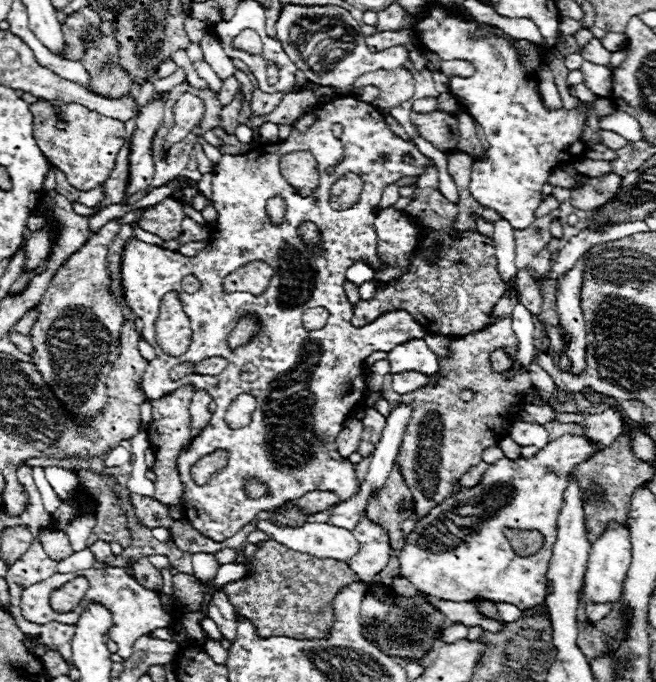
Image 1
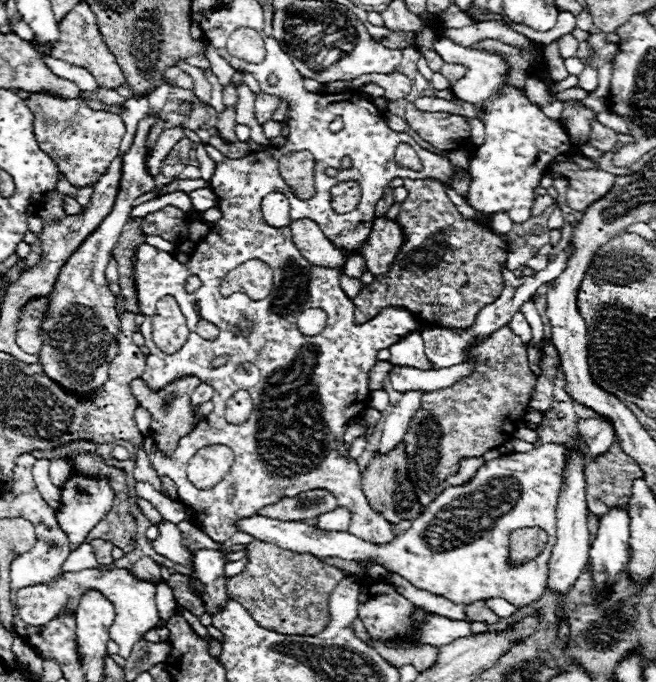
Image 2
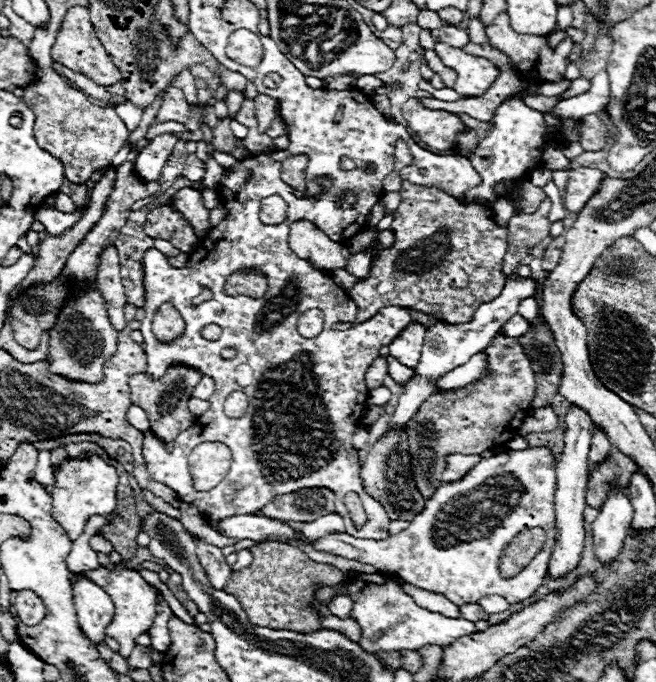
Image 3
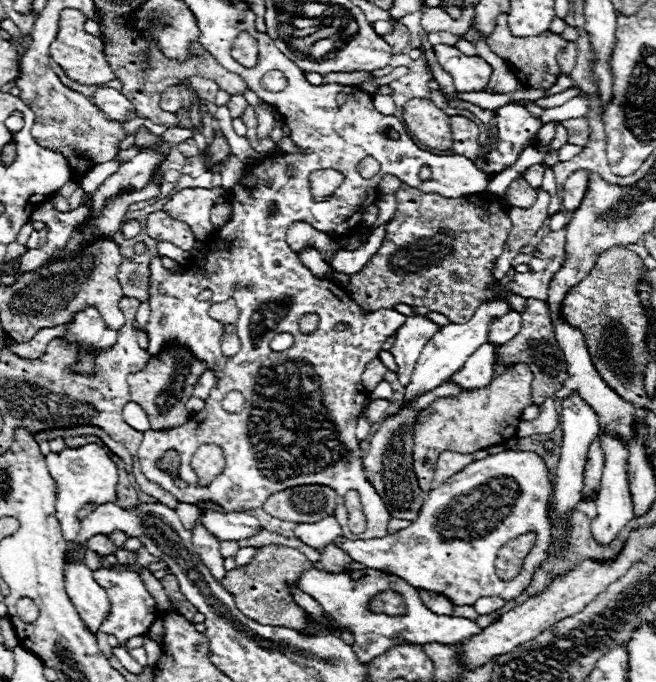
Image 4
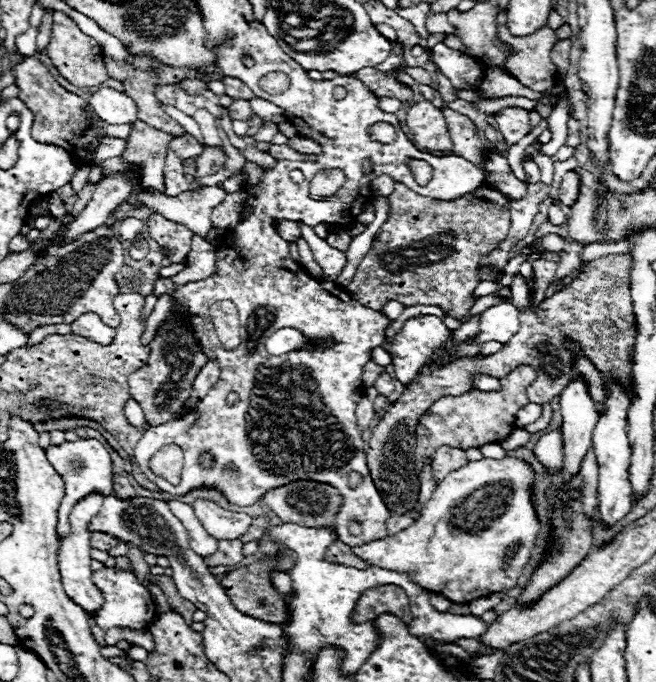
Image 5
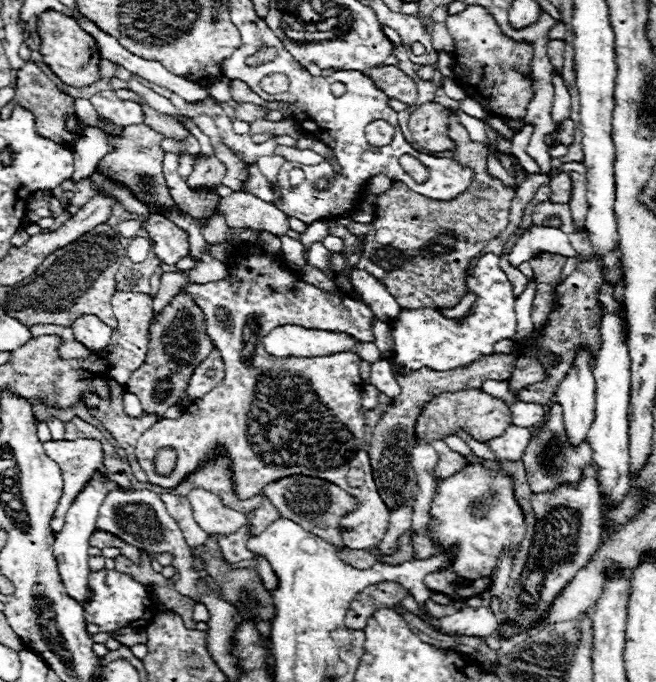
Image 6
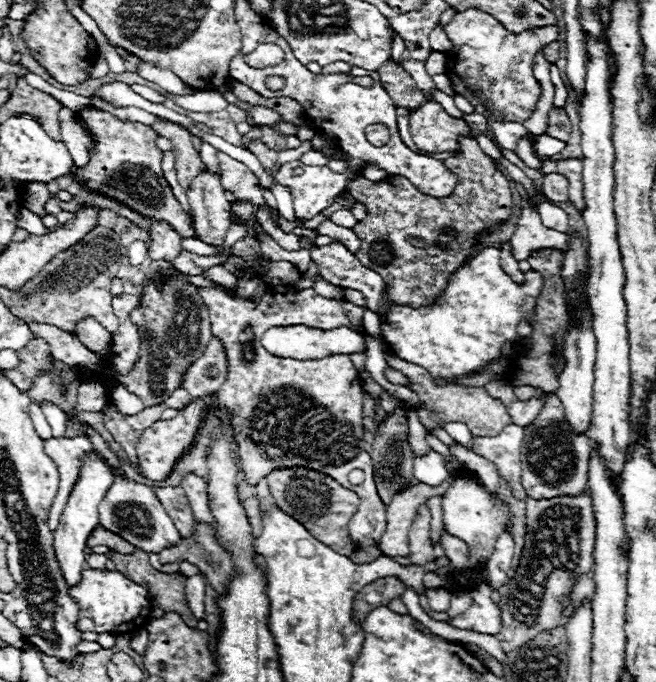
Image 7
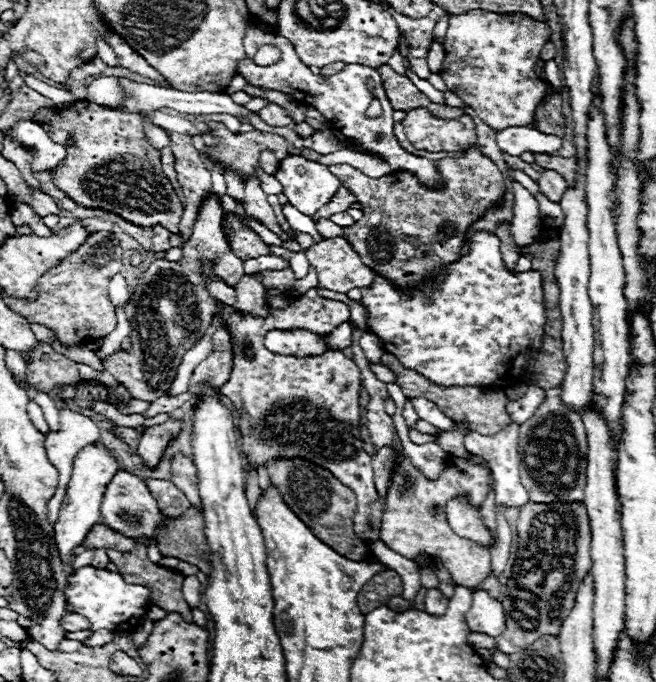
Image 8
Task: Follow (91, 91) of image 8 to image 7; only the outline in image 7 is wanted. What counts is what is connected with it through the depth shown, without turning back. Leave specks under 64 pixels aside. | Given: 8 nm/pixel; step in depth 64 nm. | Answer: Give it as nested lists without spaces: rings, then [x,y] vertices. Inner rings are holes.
[[[112,82],[112,84],[102,86],[102,88],[96,92],[96,96],[104,98],[104,100],[116,104],[116,106],[138,106],[138,108],[142,108],[142,110],[146,110],[146,112],[158,114],[158,116],[168,118],[168,120],[172,120],[172,122],[178,122],[180,126],[186,126],[186,128],[192,126],[192,124],[196,124],[196,122],[192,122],[192,120],[190,120],[188,116],[184,116],[184,114],[178,114],[178,112],[174,112],[174,110],[168,110],[166,106],[152,104],[152,102],[144,100],[142,96],[138,96],[136,92],[132,92],[130,86],[122,84],[122,82]]]

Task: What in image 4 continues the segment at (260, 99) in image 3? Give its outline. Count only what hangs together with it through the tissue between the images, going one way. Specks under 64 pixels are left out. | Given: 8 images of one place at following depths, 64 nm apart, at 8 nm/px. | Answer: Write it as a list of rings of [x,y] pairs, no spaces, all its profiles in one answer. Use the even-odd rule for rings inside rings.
[[[262,102],[258,108],[254,108],[256,110],[256,116],[258,116],[258,136],[260,138],[270,138],[270,132],[272,132],[272,128],[276,124],[274,112],[270,110],[270,106],[272,104]]]

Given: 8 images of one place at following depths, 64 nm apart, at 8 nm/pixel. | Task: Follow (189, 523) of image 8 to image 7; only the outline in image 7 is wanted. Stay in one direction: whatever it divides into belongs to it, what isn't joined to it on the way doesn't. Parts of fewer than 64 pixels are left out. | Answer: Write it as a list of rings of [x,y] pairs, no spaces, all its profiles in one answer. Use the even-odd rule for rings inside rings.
[[[198,524],[198,530],[200,534],[196,536],[196,540],[182,538],[182,544],[178,548],[168,548],[159,552],[159,560],[162,564],[182,560],[192,562],[200,568],[200,572],[206,576],[208,582],[212,582],[216,590],[226,592],[232,576],[232,564],[226,552],[222,550],[220,542],[216,540],[216,534],[206,524]]]

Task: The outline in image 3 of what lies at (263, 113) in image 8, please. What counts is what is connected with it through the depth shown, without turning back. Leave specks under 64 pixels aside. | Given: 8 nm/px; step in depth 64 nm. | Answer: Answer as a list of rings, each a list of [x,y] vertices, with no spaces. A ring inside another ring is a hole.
[[[230,90],[228,92],[228,96],[226,96],[226,106],[228,106],[228,112],[234,116],[238,110],[240,110],[240,106],[242,106],[242,92],[238,92],[238,90]]]

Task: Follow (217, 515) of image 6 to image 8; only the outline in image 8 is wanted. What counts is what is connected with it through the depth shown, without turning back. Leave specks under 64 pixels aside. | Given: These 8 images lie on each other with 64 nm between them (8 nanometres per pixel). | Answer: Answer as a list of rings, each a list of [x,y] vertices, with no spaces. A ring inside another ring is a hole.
[[[176,456],[174,464],[172,464],[172,482],[186,494],[186,498],[198,508],[198,512],[202,514],[202,500],[198,494],[198,476],[196,476],[196,466],[184,458],[184,456]]]

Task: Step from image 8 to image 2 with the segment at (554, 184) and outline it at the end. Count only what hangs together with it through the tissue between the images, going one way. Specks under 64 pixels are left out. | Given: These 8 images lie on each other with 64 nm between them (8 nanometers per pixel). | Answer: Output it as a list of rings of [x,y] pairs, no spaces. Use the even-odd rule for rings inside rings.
[[[556,156],[550,163],[550,171],[564,174],[570,180],[566,202],[572,210],[584,212],[598,198],[604,198],[614,186],[614,178],[604,170],[578,170],[568,156]]]

